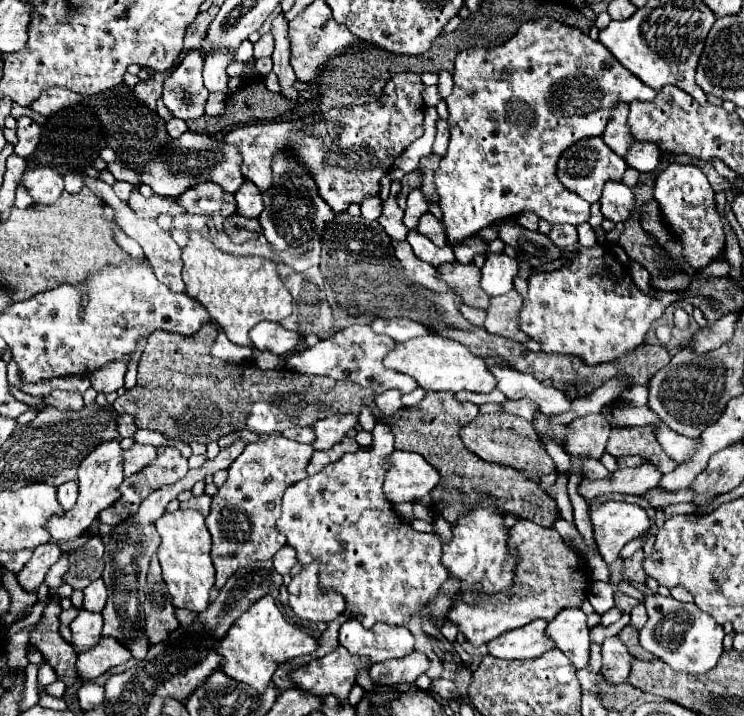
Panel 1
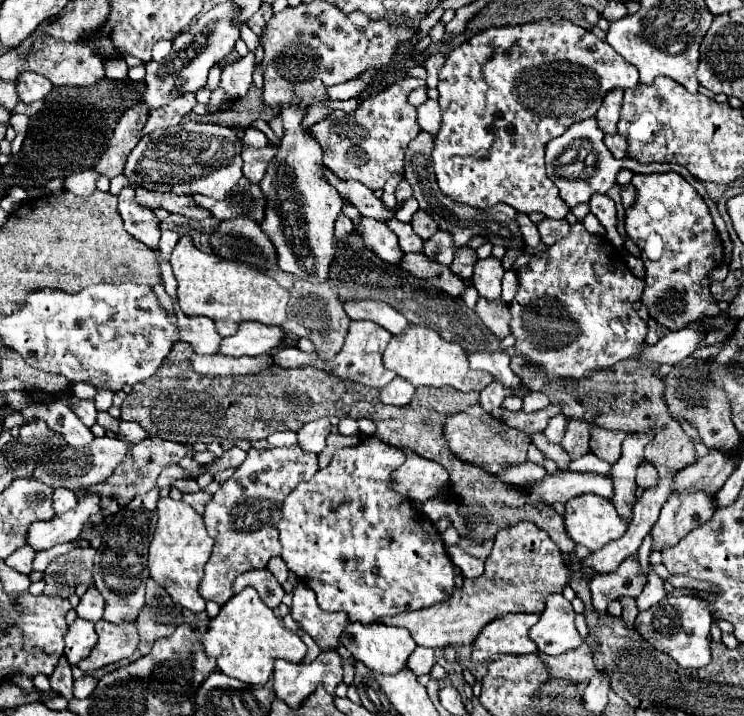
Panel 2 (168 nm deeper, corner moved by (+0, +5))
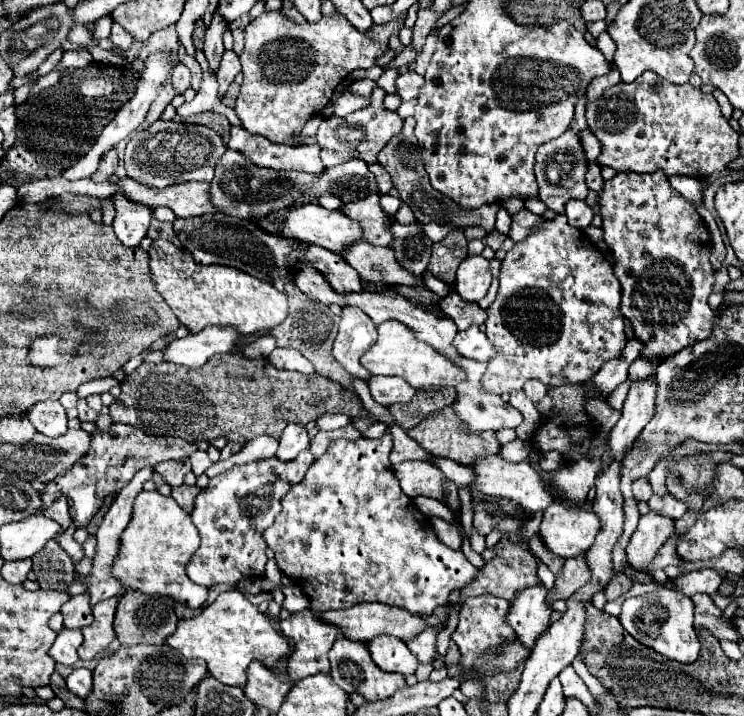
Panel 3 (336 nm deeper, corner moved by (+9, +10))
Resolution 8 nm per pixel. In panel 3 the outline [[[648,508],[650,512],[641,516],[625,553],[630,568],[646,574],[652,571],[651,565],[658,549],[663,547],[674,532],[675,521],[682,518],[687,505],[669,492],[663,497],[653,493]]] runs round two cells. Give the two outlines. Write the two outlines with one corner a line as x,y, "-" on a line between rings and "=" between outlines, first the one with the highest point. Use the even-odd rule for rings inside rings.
669,492
660,497
653,493
652,498
648,501
648,508
651,512
655,512
659,516
667,516
671,520
679,520
687,511
687,505
679,501
677,497
=
648,512
641,516
638,527
626,547
627,562
636,572
650,574
658,549
663,547
672,532
675,520

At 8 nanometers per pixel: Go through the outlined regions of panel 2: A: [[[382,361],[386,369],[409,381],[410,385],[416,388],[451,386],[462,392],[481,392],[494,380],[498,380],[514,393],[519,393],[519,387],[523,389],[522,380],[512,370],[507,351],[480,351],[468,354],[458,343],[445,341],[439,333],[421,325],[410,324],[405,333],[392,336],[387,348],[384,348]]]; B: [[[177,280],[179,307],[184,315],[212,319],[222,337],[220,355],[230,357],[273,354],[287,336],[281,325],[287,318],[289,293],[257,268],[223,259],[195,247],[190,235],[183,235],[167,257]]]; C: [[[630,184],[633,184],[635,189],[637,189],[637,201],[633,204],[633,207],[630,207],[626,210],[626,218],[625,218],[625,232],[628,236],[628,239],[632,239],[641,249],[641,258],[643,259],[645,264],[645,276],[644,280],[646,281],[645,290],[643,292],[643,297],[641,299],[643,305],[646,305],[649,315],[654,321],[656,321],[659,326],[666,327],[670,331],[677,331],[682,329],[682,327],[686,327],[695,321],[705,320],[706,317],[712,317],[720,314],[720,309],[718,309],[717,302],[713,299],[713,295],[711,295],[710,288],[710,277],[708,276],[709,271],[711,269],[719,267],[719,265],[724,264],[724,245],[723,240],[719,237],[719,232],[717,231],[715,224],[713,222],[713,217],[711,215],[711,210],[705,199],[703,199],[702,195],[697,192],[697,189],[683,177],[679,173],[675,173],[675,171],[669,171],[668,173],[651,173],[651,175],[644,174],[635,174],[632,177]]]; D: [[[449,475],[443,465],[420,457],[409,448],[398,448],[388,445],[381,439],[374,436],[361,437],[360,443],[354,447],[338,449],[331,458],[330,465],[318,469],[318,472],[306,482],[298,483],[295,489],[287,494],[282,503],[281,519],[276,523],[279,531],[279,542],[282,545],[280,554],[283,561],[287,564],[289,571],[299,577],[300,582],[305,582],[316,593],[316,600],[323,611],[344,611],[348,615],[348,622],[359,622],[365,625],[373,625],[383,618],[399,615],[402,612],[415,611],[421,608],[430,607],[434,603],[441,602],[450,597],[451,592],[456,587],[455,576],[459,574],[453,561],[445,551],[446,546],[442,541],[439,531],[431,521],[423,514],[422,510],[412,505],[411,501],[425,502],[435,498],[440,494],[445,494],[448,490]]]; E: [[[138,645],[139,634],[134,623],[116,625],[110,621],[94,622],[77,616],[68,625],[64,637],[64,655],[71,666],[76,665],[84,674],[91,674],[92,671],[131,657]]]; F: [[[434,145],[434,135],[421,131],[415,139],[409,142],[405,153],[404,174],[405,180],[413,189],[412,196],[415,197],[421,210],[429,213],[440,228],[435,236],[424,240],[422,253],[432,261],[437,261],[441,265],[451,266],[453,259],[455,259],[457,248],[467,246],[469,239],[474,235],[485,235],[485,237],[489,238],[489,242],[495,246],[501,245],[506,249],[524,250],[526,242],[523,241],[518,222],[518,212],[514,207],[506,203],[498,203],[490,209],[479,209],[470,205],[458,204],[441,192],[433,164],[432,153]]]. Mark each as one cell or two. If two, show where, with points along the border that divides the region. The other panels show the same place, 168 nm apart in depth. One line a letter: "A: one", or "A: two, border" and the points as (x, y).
A: two, border (468, 354), (468, 362), (473, 369), (485, 370), (495, 379)
B: two, border (275, 326), (254, 320), (244, 320), (232, 335), (222, 338)
C: one
D: two, border (402, 448), (404, 460), (390, 475), (389, 483), (396, 492), (411, 500)
E: two, border (95, 622), (96, 642), (90, 653), (76, 665)
F: two, border (440, 230), (450, 232), (458, 247)

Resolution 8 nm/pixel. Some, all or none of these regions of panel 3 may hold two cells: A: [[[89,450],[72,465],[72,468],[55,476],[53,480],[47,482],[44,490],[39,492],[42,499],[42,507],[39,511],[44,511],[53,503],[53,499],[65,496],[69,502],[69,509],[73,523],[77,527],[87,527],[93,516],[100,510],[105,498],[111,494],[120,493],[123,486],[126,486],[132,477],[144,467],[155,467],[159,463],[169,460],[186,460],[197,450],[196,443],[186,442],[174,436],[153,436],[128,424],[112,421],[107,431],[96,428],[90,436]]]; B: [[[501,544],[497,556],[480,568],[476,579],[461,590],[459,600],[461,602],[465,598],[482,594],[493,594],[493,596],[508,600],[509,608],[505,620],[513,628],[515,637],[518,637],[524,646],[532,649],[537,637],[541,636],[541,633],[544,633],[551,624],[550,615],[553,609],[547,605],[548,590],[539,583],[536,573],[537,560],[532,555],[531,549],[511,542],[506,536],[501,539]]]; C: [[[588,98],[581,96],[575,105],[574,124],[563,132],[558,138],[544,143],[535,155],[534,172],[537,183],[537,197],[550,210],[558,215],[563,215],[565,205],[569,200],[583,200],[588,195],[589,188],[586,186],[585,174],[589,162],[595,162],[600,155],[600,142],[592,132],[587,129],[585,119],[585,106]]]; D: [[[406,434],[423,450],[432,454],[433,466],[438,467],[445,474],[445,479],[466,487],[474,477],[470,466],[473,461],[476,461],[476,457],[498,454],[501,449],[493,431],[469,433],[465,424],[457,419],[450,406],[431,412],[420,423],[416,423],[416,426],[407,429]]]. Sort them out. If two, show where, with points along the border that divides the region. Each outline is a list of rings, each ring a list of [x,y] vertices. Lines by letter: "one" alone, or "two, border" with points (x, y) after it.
A: one
B: two, border (538, 583), (522, 588), (509, 603)
C: two, border (586, 129), (583, 128), (577, 136), (583, 154), (589, 161)
D: two, border (433, 457), (435, 455), (446, 457), (469, 467)

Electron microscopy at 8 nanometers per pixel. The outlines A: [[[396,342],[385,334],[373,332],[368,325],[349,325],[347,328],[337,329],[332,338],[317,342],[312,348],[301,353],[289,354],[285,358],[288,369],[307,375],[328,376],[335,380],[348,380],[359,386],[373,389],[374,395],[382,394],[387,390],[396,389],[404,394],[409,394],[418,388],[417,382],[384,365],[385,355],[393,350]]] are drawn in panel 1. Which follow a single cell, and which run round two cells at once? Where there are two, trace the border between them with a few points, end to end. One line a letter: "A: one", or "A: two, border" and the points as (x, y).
A: one

